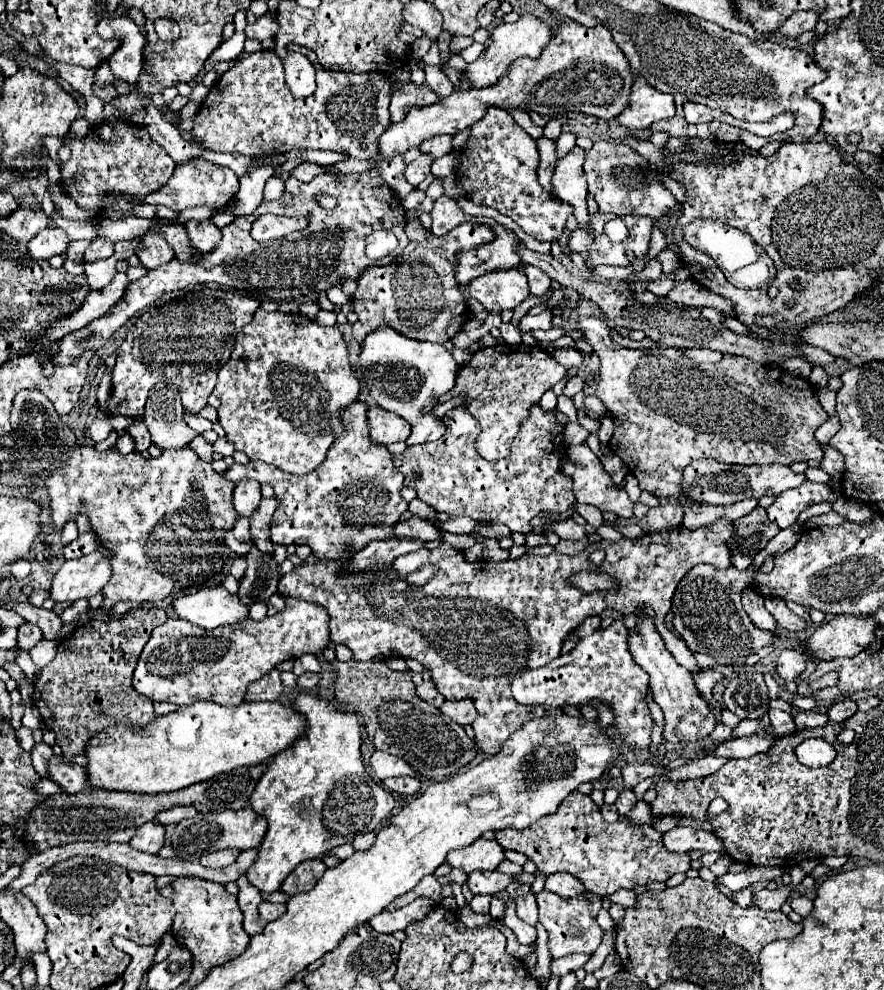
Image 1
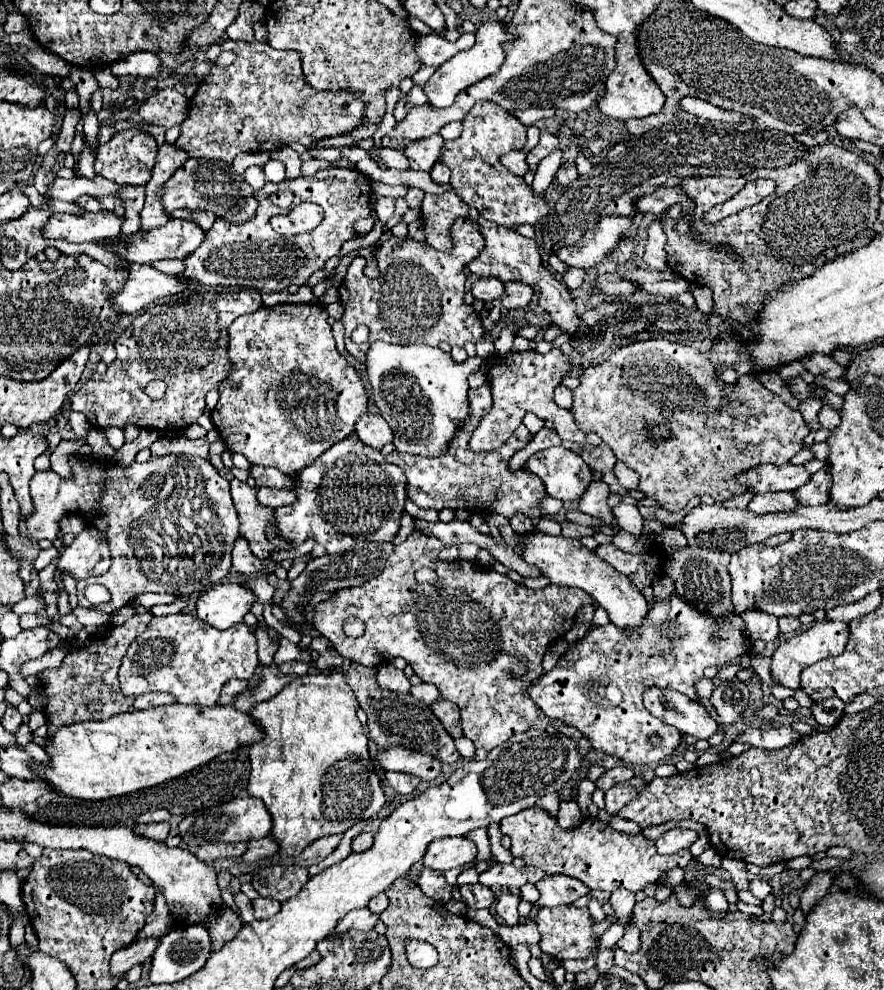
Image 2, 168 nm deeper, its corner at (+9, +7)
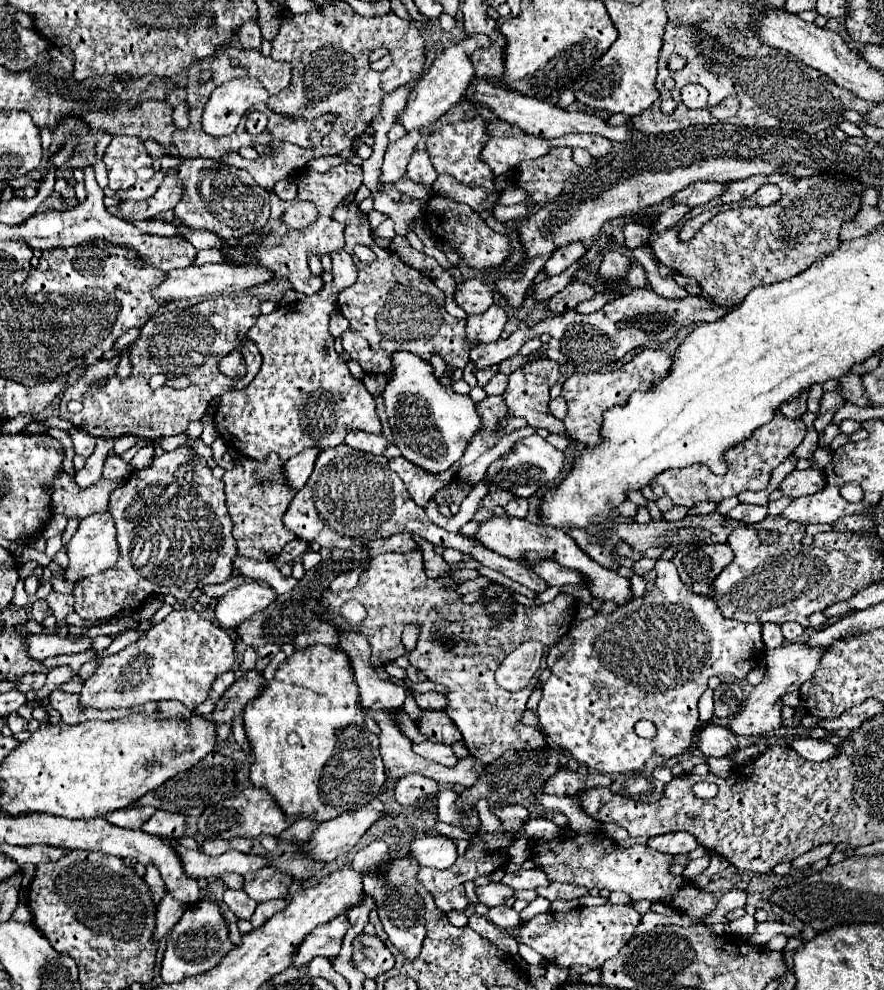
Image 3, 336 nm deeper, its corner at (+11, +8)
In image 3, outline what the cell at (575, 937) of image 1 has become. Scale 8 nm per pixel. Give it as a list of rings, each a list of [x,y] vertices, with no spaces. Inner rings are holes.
[[[600,905],[600,907],[578,907],[568,913],[542,913],[528,921],[528,925],[518,933],[518,941],[536,949],[546,961],[560,967],[586,965],[602,967],[606,959],[616,957],[618,951],[632,939],[634,929],[640,921],[640,913],[630,905]]]

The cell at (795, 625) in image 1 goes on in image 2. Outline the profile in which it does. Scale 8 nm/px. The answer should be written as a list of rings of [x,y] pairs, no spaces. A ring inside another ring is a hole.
[[[780,618],[780,632],[782,634],[796,634],[802,628],[798,618]]]

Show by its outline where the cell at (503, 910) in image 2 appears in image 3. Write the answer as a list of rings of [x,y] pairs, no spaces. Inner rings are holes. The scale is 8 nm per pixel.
[[[498,905],[498,907],[492,907],[488,911],[488,919],[496,925],[496,927],[512,927],[520,921],[518,913],[512,909],[512,907],[506,907],[506,905]]]

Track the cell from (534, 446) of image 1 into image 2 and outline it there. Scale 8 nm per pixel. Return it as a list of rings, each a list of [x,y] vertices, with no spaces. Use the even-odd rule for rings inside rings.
[[[488,382],[476,390],[470,390],[470,420],[466,420],[466,428],[454,436],[454,444],[450,444],[450,452],[442,458],[420,458],[420,456],[410,456],[410,454],[400,454],[394,450],[392,454],[386,456],[390,464],[396,464],[404,470],[408,478],[408,498],[418,504],[420,508],[454,508],[454,510],[472,510],[476,508],[474,504],[480,504],[478,508],[484,512],[498,512],[510,518],[516,512],[522,512],[530,516],[532,520],[540,518],[540,502],[546,498],[546,492],[542,488],[542,482],[536,476],[530,476],[522,470],[510,472],[508,470],[508,460],[512,454],[524,448],[524,444],[530,440],[530,434],[524,424],[520,424],[498,450],[486,452],[486,454],[476,454],[470,450],[468,440],[472,432],[476,430],[478,422],[482,416],[488,412],[492,406],[492,394]]]

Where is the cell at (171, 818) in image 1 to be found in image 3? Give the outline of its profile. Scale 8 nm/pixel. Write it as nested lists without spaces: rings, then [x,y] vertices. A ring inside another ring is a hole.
[[[132,807],[132,809],[114,811],[112,815],[106,815],[106,819],[108,819],[112,825],[118,825],[118,827],[140,829],[142,823],[146,823],[154,813],[156,813],[154,807],[136,807],[136,809]]]

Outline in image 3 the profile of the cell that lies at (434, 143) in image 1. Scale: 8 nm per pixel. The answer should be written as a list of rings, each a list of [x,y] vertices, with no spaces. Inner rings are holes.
[[[414,151],[410,163],[408,163],[408,171],[406,171],[406,177],[412,179],[412,181],[418,181],[418,183],[426,183],[426,185],[432,185],[434,179],[436,179],[436,171],[430,163],[430,155],[426,151]]]

